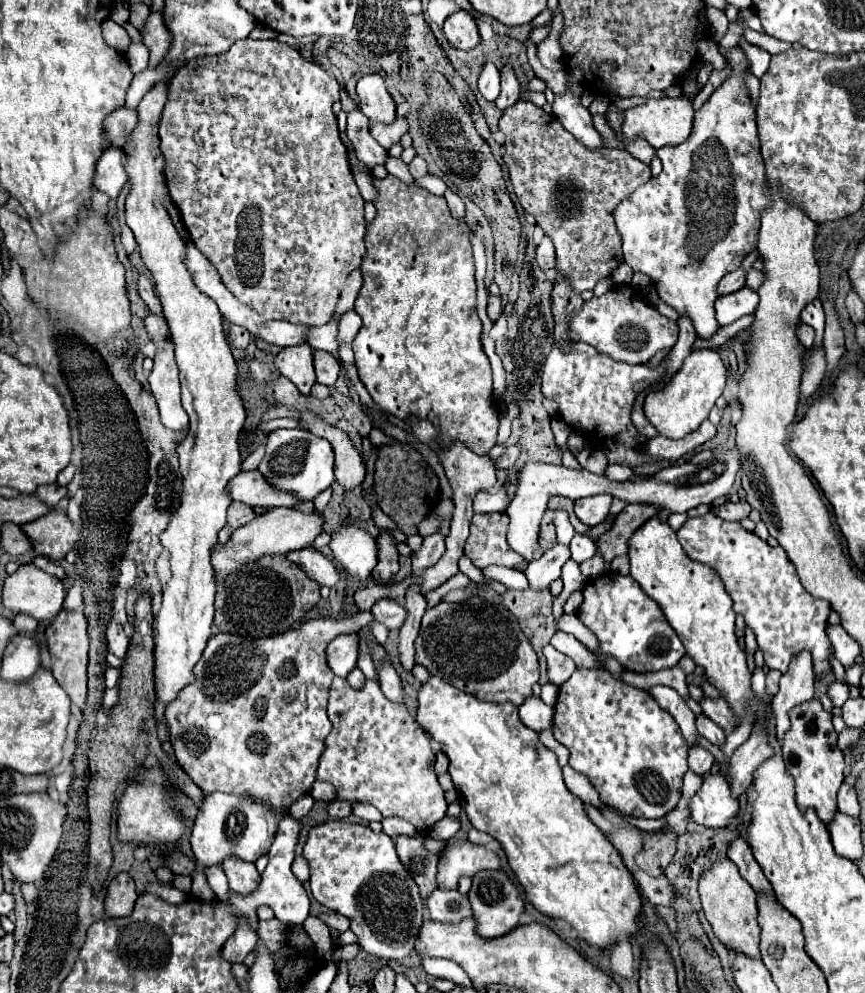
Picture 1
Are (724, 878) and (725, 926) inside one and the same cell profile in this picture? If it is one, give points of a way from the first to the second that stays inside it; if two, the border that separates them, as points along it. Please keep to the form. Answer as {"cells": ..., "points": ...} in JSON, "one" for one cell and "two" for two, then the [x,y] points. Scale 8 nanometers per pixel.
{"cells":"one","points":[[722,923]]}

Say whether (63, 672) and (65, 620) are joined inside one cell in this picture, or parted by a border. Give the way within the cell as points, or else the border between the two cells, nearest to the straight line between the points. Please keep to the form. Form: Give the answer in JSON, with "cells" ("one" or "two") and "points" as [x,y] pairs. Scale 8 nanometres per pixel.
{"cells":"one","points":[[73,647]]}

